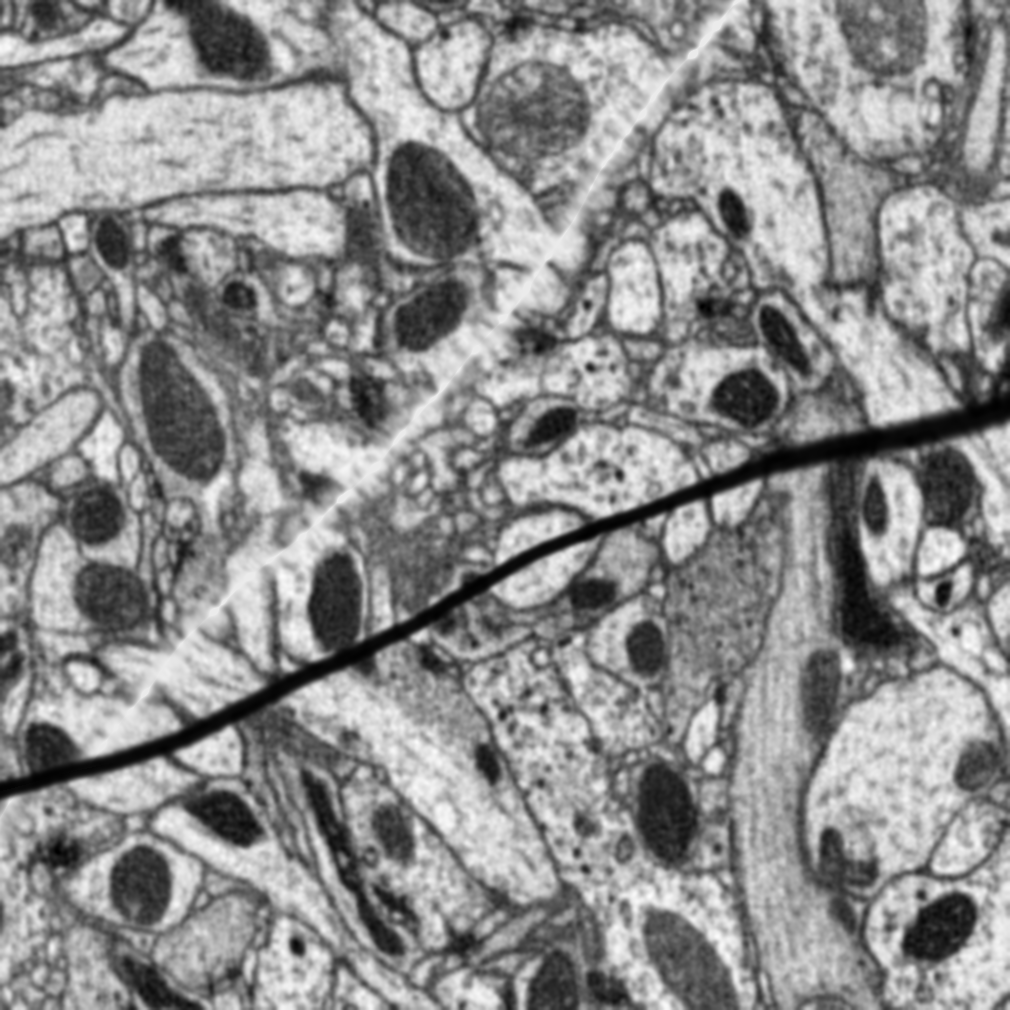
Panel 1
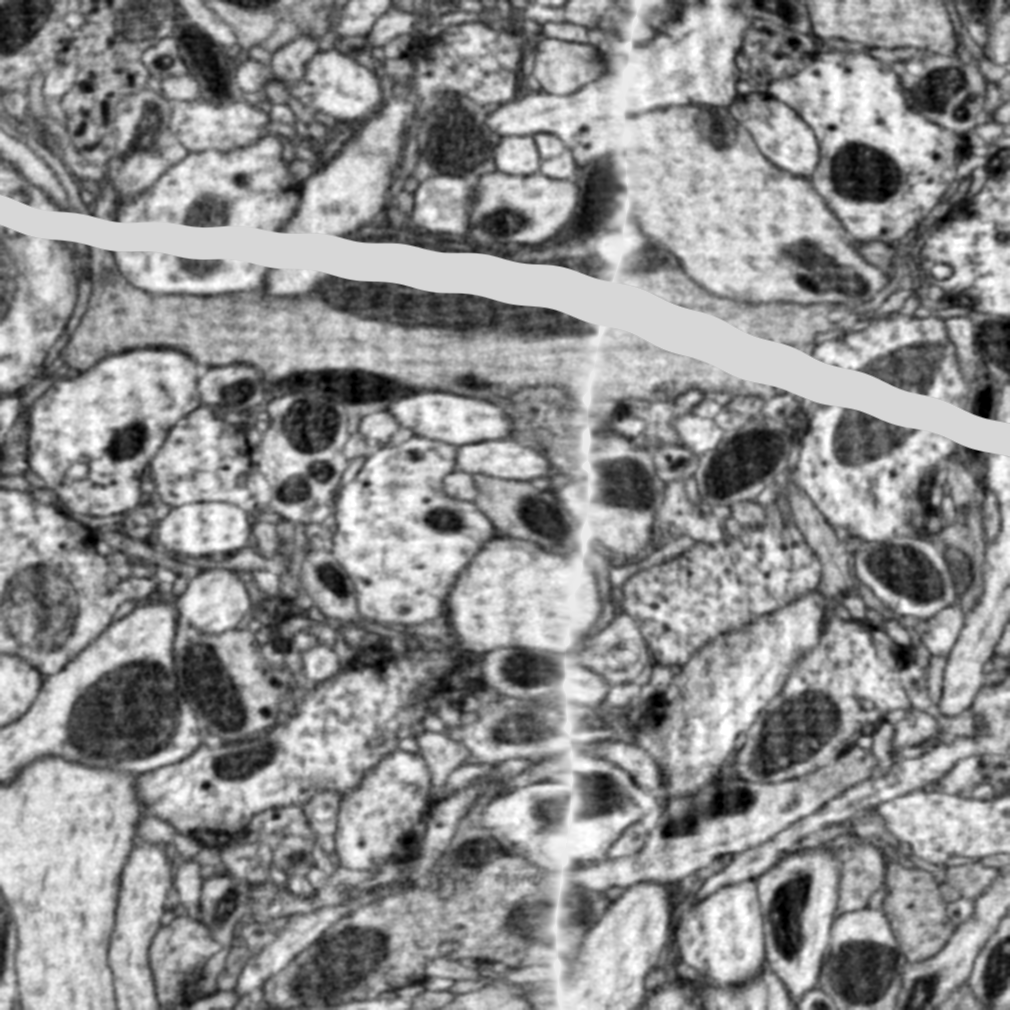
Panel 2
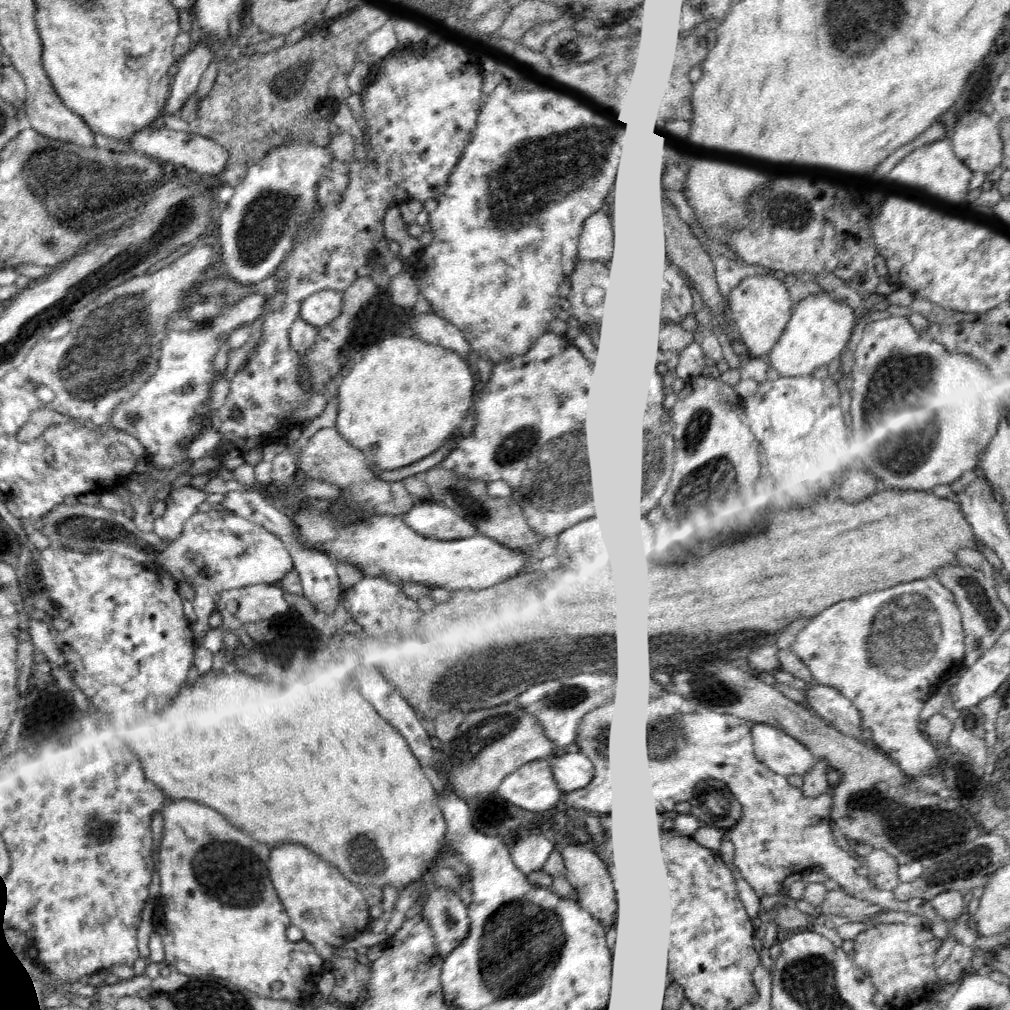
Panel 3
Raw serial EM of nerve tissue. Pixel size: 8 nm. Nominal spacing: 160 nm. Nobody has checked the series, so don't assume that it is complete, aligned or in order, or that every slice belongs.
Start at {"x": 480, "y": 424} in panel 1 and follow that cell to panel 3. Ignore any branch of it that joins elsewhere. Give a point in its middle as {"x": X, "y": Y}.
{"x": 595, "y": 242}

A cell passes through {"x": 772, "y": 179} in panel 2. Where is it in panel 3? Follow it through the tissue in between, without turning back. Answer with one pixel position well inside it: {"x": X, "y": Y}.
{"x": 274, "y": 757}

